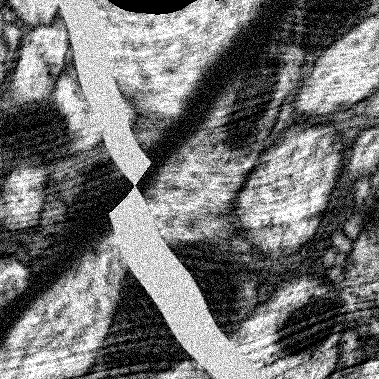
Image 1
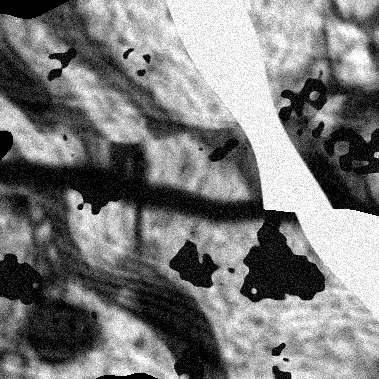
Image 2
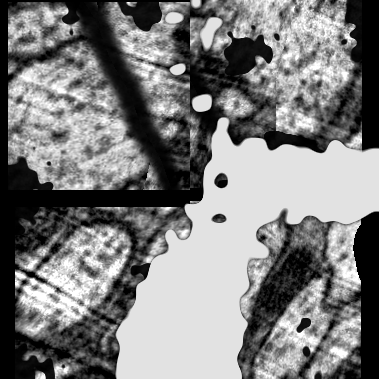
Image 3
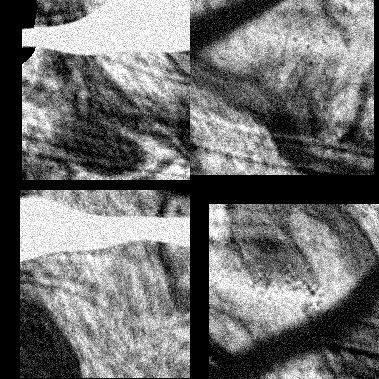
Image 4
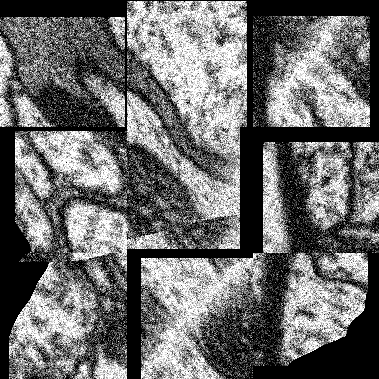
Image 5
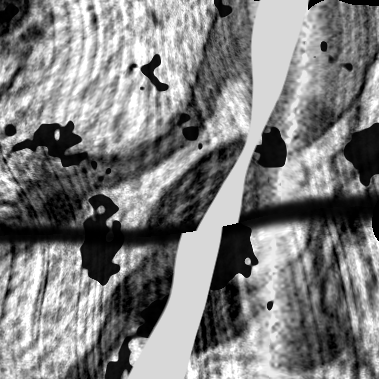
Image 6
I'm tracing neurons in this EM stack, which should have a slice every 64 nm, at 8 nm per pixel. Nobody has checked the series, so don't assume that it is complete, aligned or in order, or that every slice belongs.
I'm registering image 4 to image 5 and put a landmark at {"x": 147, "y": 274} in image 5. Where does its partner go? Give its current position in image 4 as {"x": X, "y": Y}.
{"x": 113, "y": 66}

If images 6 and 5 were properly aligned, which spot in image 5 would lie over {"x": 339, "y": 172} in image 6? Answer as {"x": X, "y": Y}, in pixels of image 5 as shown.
{"x": 44, "y": 139}

